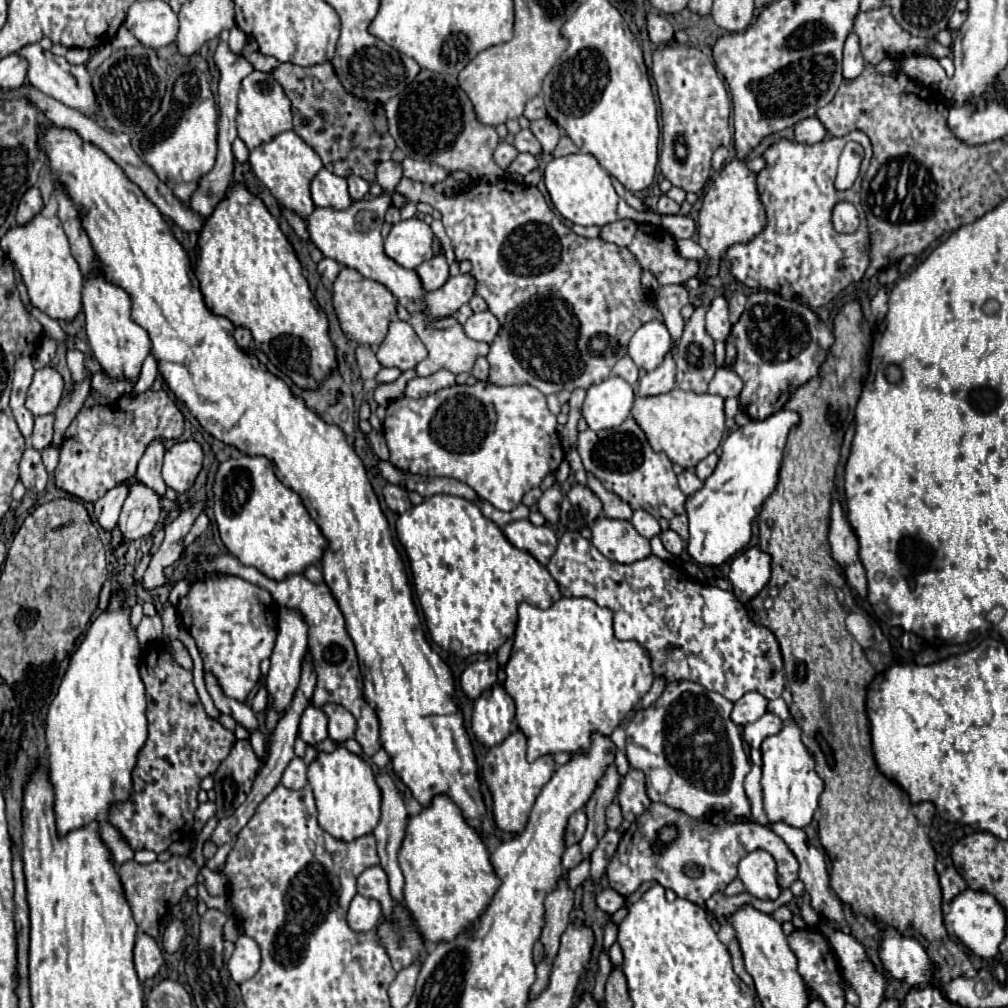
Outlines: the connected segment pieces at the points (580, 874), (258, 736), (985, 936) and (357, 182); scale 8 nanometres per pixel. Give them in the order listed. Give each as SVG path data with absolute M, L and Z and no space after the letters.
M581 862L577 868L571 868L567 872L567 884L571 886L571 890L575 890L581 882L585 882L585 878L589 876L589 862Z
M255 730L249 740L251 740L251 746L253 746L255 754L259 758L263 758L263 754L265 754L265 736L263 736L263 730Z
M963 890L949 902L949 912L945 914L945 924L949 924L955 936L977 956L993 958L999 952L999 944L1005 938L1005 910L999 906L995 896L983 890Z
M349 176L347 182L349 182L349 194L351 194L353 200L361 200L365 194L369 194L369 186L371 186L371 184L365 182L363 178L359 178L359 176Z

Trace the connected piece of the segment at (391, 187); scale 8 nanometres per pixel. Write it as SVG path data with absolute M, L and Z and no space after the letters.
M387 160L387 162L381 162L377 166L377 182L389 194L395 192L395 188L397 188L397 184L399 184L401 178L403 178L401 164L395 164L393 160Z

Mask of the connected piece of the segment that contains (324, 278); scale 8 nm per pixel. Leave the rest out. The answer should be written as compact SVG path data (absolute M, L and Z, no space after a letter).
M323 258L323 260L319 262L319 268L317 268L317 270L319 270L319 274L321 274L321 282L323 282L323 286L331 292L333 282L335 282L339 270L341 270L341 264L335 262L335 260L331 260L331 258Z

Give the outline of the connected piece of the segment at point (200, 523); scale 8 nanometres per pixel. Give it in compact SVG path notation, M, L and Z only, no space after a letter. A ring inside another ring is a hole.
M201 514L201 516L195 520L190 532L183 540L183 554L186 553L186 548L197 539L197 536L201 536L201 534L207 530L207 526L209 526L209 520L207 520L205 514Z

